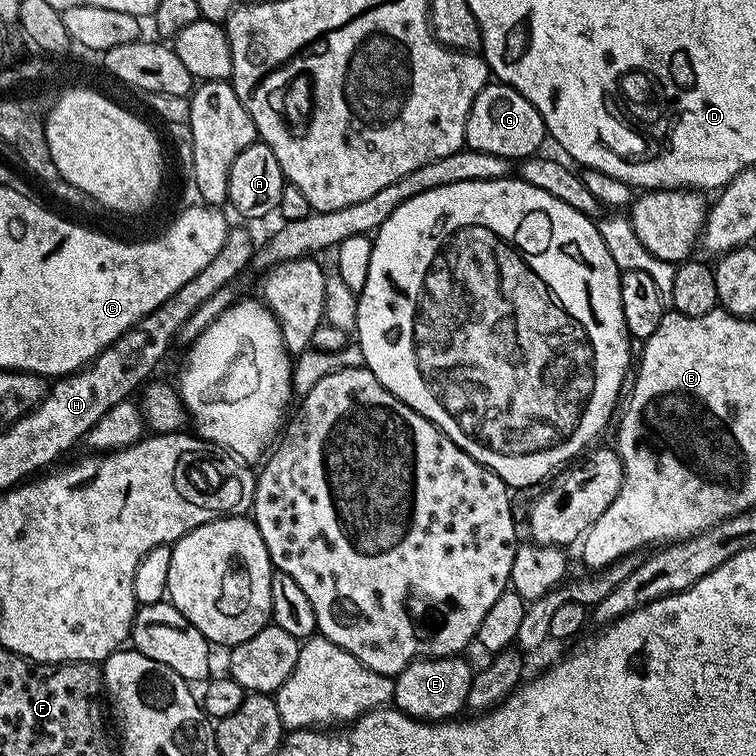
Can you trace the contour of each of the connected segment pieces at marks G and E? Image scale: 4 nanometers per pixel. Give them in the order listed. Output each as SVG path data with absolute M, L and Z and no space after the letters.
M490 82L474 98L474 106L466 122L465 145L486 154L498 154L509 162L527 160L541 151L546 141L546 129L542 114L518 90L508 84Z
M460 656L417 658L394 677L395 707L416 720L439 722L459 717L465 711L473 675L474 668Z

